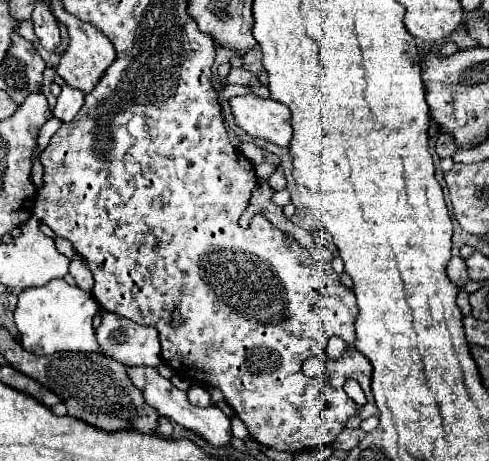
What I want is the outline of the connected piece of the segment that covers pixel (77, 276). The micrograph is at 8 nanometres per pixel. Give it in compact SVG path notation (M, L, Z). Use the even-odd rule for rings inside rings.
M77 255L73 261L71 261L71 269L69 269L69 273L73 275L73 279L75 279L75 283L83 289L83 291L91 291L93 289L93 275L91 275L91 271L87 269L87 265L85 265L85 261Z

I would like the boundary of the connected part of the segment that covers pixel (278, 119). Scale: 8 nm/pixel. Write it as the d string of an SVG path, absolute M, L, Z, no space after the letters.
M247 93L241 97L231 97L229 105L235 125L247 131L251 137L265 139L281 147L289 145L293 137L291 111L283 103Z

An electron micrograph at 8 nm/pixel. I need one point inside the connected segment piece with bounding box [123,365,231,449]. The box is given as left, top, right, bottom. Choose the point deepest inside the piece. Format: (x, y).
(212, 424)

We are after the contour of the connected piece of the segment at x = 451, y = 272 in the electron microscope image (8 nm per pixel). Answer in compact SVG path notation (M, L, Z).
M453 257L447 265L447 277L457 285L457 287L463 287L467 281L469 281L469 275L467 275L467 267L465 267L465 261L461 257Z

